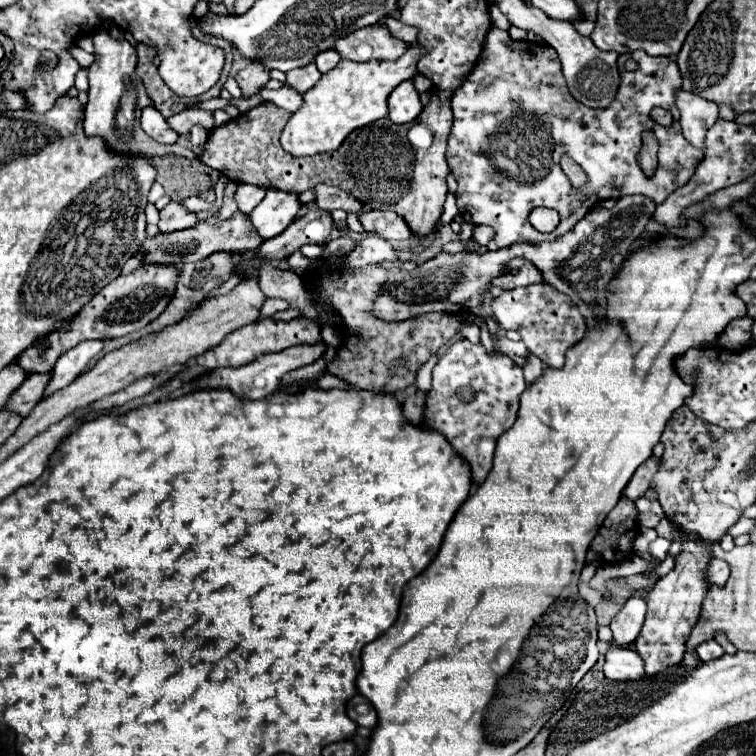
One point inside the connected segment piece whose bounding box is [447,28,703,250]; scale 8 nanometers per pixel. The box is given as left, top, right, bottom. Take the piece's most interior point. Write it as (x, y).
(513, 117)

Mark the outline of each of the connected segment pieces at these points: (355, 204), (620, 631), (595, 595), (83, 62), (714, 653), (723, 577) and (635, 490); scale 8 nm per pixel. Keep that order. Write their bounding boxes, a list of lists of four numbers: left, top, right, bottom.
[[315,184,367,214],[611,592,647,646],[579,582,602,608],[69,46,95,68],[697,640,723,662],[707,558,729,586],[623,456,659,502]]

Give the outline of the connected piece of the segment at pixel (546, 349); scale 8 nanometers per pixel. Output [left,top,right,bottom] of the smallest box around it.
[491,284,585,368]

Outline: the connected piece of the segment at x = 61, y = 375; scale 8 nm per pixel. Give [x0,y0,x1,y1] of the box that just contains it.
[45,340,102,396]

